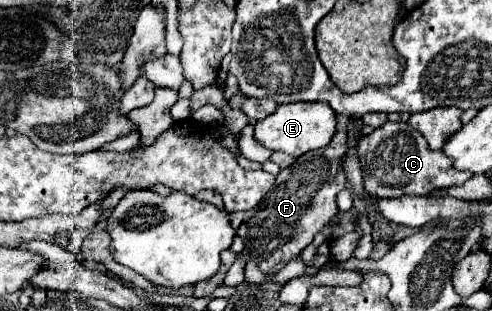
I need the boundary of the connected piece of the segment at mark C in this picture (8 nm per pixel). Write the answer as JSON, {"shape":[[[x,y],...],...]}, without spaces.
{"shape":[[[384,123],[374,129],[370,135],[364,135],[358,145],[358,157],[362,161],[364,187],[370,195],[376,197],[394,197],[394,195],[428,195],[436,189],[448,189],[462,185],[472,177],[472,173],[456,171],[454,161],[444,155],[444,151],[432,151],[422,137],[408,123]]]}

